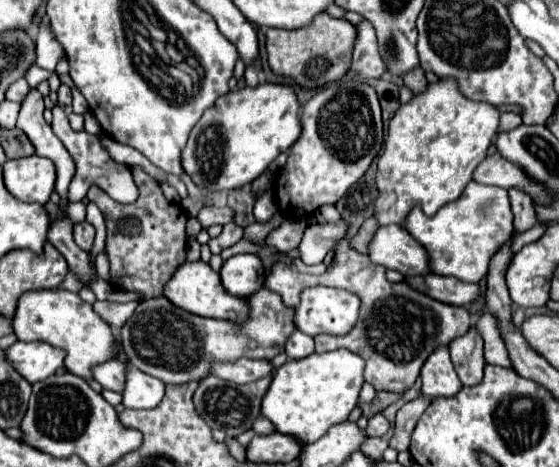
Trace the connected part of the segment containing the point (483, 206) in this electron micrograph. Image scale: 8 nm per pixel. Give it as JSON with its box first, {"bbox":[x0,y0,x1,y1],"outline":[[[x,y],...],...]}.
{"bbox":[406,181,512,283],"outline":[[[470,181],[464,193],[436,215],[428,217],[420,209],[412,209],[406,229],[430,253],[430,265],[436,275],[452,275],[466,283],[478,283],[486,277],[490,257],[512,237],[512,211],[508,191],[500,187]]]}

